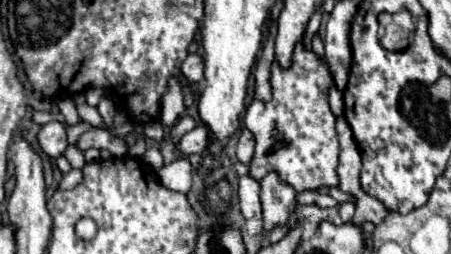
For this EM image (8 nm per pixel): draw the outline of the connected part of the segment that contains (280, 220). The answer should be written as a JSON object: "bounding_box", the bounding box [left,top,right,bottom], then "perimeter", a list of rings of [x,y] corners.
{"bounding_box":[260,175,296,233],"perimeter":[[[276,175],[260,181],[260,203],[262,203],[262,233],[286,225],[290,213],[296,209],[296,191],[284,187]]]}

